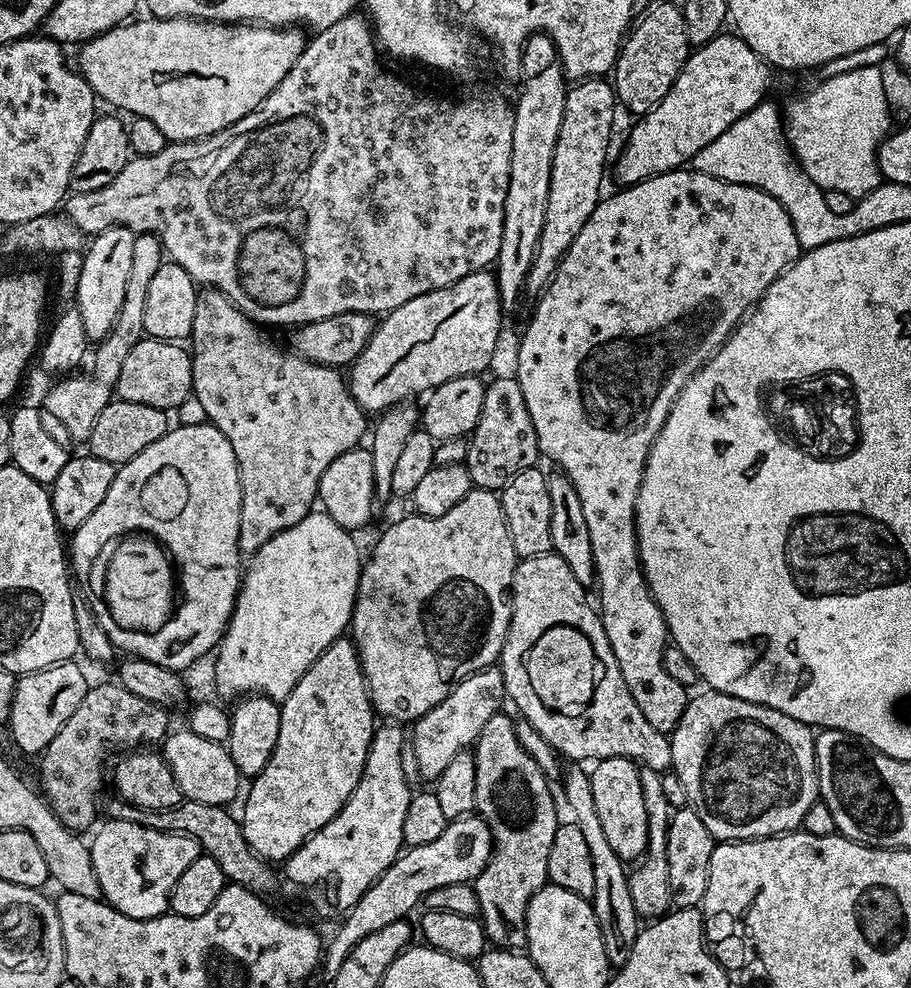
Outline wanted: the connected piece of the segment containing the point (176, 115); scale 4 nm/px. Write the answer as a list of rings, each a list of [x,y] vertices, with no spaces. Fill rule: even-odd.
[[[179,16],[178,18],[170,18],[169,20],[157,20],[155,18],[143,19],[144,20],[133,19],[131,22],[118,24],[115,28],[104,32],[100,36],[94,36],[91,40],[83,41],[78,48],[78,51],[80,51],[78,71],[81,76],[86,78],[88,85],[92,87],[93,92],[96,93],[97,97],[99,97],[103,103],[105,100],[106,103],[113,104],[116,108],[121,108],[121,110],[116,109],[121,113],[128,112],[127,114],[131,114],[132,116],[150,118],[150,122],[154,122],[154,126],[158,126],[158,130],[162,130],[162,134],[169,142],[204,140],[207,136],[218,134],[222,130],[234,126],[234,122],[246,118],[246,114],[253,112],[254,109],[276,89],[278,82],[282,82],[282,78],[286,78],[286,74],[290,74],[294,62],[298,62],[298,58],[302,54],[306,43],[306,36],[303,36],[303,34],[296,29],[299,27],[296,26],[269,26],[251,22],[242,24],[221,24],[219,20],[193,20],[187,16]]]

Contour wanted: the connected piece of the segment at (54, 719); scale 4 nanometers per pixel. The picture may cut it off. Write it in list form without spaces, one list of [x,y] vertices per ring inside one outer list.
[[[76,662],[55,664],[37,672],[25,672],[16,681],[14,698],[6,727],[12,731],[12,740],[24,752],[43,754],[46,746],[54,742],[54,734],[66,726],[66,718],[78,710],[82,698],[86,698],[90,680],[84,677],[82,669]]]

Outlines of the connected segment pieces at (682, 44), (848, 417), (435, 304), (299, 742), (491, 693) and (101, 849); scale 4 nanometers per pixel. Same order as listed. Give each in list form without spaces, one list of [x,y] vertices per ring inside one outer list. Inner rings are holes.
[[[679,3],[656,4],[642,16],[624,37],[620,53],[616,55],[614,69],[614,87],[619,107],[629,108],[636,118],[645,116],[651,108],[658,106],[658,102],[662,102],[662,98],[666,98],[690,55],[686,18]]]
[[[816,368],[816,372],[804,372],[789,380],[764,380],[764,384],[756,388],[756,400],[760,400],[764,424],[772,428],[772,433],[787,448],[798,450],[801,458],[816,460],[816,464],[841,464],[856,456],[859,448],[864,448],[864,419],[856,411],[854,382],[844,368]]]
[[[488,270],[458,278],[458,282],[442,290],[430,290],[430,294],[418,294],[418,298],[410,298],[410,302],[402,302],[402,306],[377,323],[370,342],[350,365],[352,397],[365,413],[381,414],[390,406],[411,401],[419,392],[431,392],[442,386],[442,382],[450,382],[450,378],[484,374],[500,340],[500,312],[502,305],[496,277]]]
[[[351,639],[335,640],[326,646],[310,670],[302,674],[292,693],[283,700],[274,754],[270,754],[270,762],[266,762],[263,770],[249,783],[252,785],[249,788],[247,785],[242,827],[246,842],[257,856],[269,862],[287,861],[313,834],[322,830],[330,818],[337,816],[342,806],[346,806],[364,773],[374,731],[372,716],[374,709],[358,650]]]
[[[498,666],[478,670],[454,684],[447,698],[411,725],[410,756],[416,759],[421,778],[435,782],[442,770],[450,766],[454,754],[469,751],[475,745],[482,734],[482,726],[505,707],[503,704],[506,704],[506,693],[502,670]]]
[[[105,819],[103,823],[95,829],[96,837],[90,840],[101,897],[111,908],[135,920],[165,915],[174,882],[202,854],[198,841],[182,832],[159,832],[138,822]]]

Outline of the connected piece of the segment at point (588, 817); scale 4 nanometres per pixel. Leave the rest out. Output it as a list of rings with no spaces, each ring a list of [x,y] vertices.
[[[572,766],[563,773],[562,785],[564,784],[564,800],[568,803],[568,808],[572,811],[570,816],[571,823],[578,826],[578,830],[582,830],[586,841],[586,847],[590,849],[590,862],[594,866],[594,894],[590,898],[590,903],[594,914],[598,918],[598,926],[602,934],[602,942],[606,950],[606,958],[609,965],[613,969],[618,969],[624,965],[626,958],[630,958],[630,950],[636,941],[636,935],[639,934],[642,927],[641,917],[637,915],[634,906],[634,900],[631,897],[629,869],[626,862],[622,858],[618,858],[618,854],[614,854],[614,850],[610,846],[606,834],[602,834],[602,822],[598,818],[598,810],[594,806],[594,790],[592,789],[592,778],[587,771],[583,772],[583,767]]]

